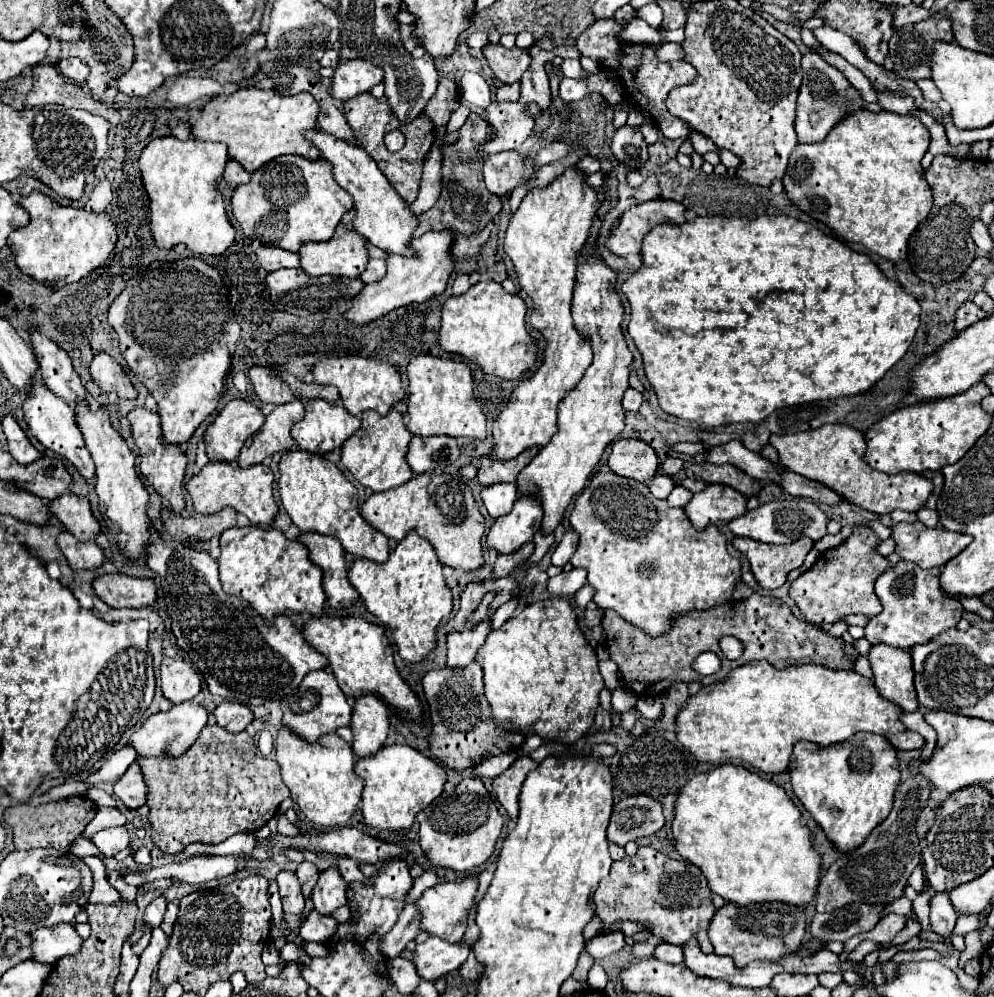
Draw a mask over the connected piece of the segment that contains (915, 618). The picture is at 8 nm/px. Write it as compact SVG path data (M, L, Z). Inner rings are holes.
M910 561L898 563L894 569L886 571L876 581L876 591L882 601L884 611L870 619L866 625L866 639L874 643L886 643L900 649L910 649L920 643L928 643L930 637L956 627L962 617L962 605L952 595L946 595L940 587L938 569L918 569Z

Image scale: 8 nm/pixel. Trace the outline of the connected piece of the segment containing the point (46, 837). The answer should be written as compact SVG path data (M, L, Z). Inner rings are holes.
M68 797L50 803L22 803L4 811L4 821L14 831L16 849L36 849L36 847L52 847L56 851L70 853L70 845L84 831L84 827L94 819L96 805L88 797Z

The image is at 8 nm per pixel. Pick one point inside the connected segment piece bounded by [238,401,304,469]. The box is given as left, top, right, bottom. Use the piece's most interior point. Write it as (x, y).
(274, 436)

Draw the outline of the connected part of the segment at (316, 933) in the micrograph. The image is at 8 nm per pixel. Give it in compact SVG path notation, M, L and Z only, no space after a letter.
M312 911L308 921L304 921L300 927L300 935L304 937L304 944L300 948L304 949L308 941L316 941L316 943L326 941L328 943L332 939L332 935L336 933L336 929L338 929L338 921L334 921L332 917L318 917Z

